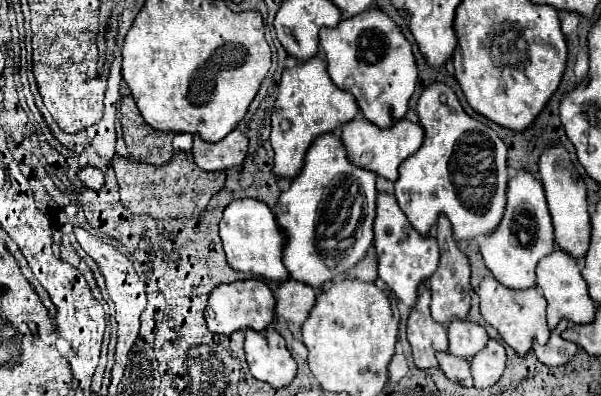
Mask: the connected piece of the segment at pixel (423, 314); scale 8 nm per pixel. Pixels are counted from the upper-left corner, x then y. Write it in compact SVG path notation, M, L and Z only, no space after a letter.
M427 284L419 286L419 300L407 320L407 338L413 348L417 368L437 368L435 352L447 350L447 328L435 322L429 314L431 292Z

